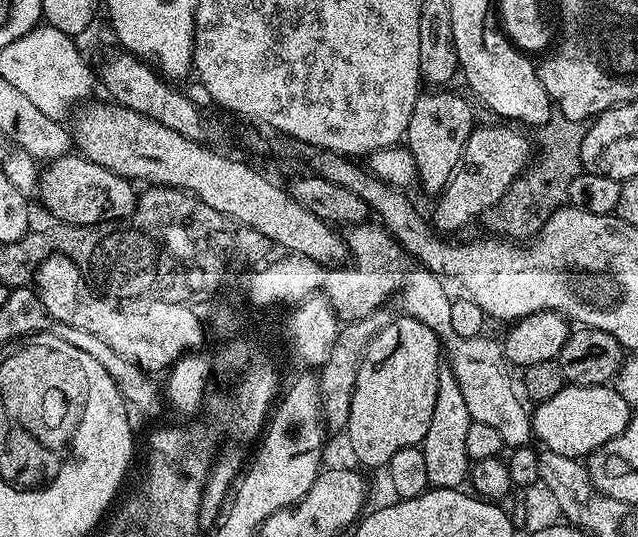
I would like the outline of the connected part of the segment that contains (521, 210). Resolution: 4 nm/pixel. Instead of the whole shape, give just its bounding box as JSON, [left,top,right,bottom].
[482,116,585,240]

